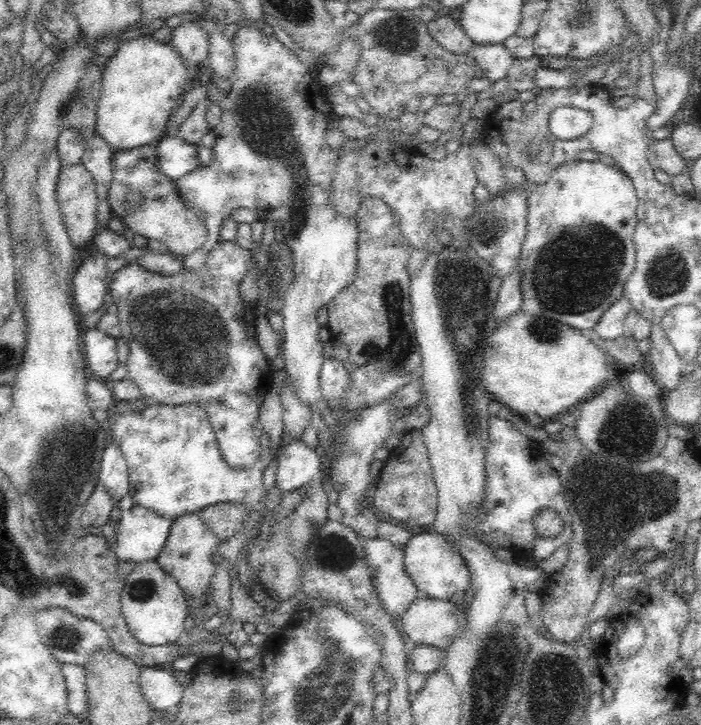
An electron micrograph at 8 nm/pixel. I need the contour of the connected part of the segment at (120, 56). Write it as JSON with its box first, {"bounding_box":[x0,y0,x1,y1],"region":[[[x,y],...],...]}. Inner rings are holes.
{"bounding_box":[95,35,194,150],"region":[[[143,35],[138,38],[131,38],[129,40],[124,40],[119,42],[118,50],[110,57],[106,65],[104,73],[102,73],[101,78],[101,89],[99,94],[99,99],[97,102],[97,117],[95,122],[95,129],[98,136],[107,144],[108,147],[118,150],[130,150],[134,147],[141,147],[142,145],[148,144],[150,142],[159,142],[164,136],[166,136],[166,126],[168,124],[173,108],[178,104],[180,98],[183,96],[183,92],[190,86],[194,79],[194,71],[192,71],[189,66],[179,58],[178,53],[173,49],[171,44],[162,44],[157,40],[150,37],[144,37]]]}

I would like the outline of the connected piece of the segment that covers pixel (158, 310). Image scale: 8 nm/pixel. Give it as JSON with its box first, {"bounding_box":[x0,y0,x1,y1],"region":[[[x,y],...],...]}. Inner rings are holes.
{"bounding_box":[109,240,273,468],"region":[[[220,240],[206,255],[206,264],[198,272],[183,268],[172,276],[149,272],[138,263],[128,263],[111,274],[109,293],[117,306],[121,338],[130,347],[125,363],[127,377],[132,379],[149,403],[197,404],[208,415],[216,432],[222,459],[232,468],[252,466],[263,452],[260,448],[260,406],[271,388],[273,370],[257,341],[255,307],[242,301],[240,286],[244,276],[257,267],[250,249],[241,248],[235,241]]]}

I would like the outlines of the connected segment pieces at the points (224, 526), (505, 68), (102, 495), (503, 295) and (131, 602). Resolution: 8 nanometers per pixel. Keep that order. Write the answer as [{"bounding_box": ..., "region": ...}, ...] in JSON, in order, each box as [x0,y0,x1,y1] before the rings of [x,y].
[{"bounding_box":[197,503,246,542],"region":[[[219,503],[199,510],[197,515],[202,519],[206,528],[209,528],[220,540],[225,542],[230,537],[233,537],[237,530],[242,529],[246,517],[246,509],[244,509],[244,505],[237,503]]]},{"bounding_box":[468,44,512,83],"region":[[[474,44],[468,52],[480,68],[484,72],[484,78],[488,78],[491,83],[502,80],[508,74],[510,66],[512,66],[512,54],[505,49],[502,44]]]},{"bounding_box":[79,483,115,531],"region":[[[98,483],[94,493],[86,502],[85,512],[79,518],[79,526],[82,531],[86,531],[84,528],[96,530],[98,526],[102,527],[104,524],[111,522],[110,511],[115,505],[106,488]]]},{"bounding_box":[494,266,523,320],"region":[[[519,266],[514,268],[514,272],[510,272],[506,276],[506,280],[501,283],[499,294],[497,297],[496,308],[494,308],[494,316],[496,320],[505,319],[507,316],[518,312],[523,306],[521,275]]]},{"bounding_box":[121,560,193,646],"region":[[[156,560],[134,563],[132,572],[125,578],[121,592],[121,613],[128,630],[142,644],[150,646],[175,643],[182,632],[184,622],[193,612],[193,604],[178,583],[160,568]]]}]

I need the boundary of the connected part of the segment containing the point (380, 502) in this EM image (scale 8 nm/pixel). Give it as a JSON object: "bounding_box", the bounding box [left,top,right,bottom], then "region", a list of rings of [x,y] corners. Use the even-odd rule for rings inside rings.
{"bounding_box":[373,430,437,526],"region":[[[420,430],[406,431],[399,439],[398,446],[389,449],[388,458],[383,463],[376,483],[373,506],[380,512],[386,512],[390,518],[402,522],[414,520],[416,526],[432,526],[437,516],[437,488]]]}

